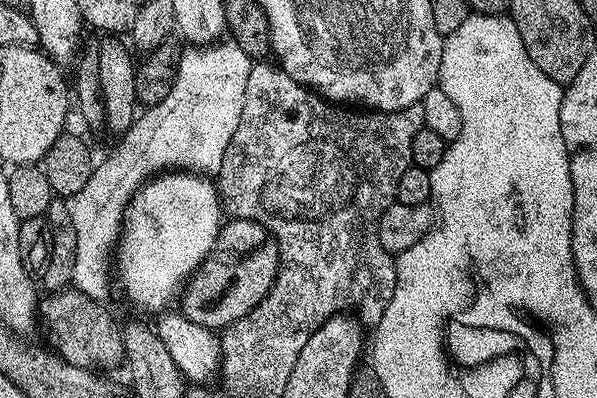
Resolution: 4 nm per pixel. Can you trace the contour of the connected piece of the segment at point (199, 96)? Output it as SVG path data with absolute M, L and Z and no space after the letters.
M210 42L205 46L187 47L180 58L180 66L178 67L178 73L174 79L172 90L168 90L168 98L164 98L164 102L160 102L159 104L149 105L149 107L135 119L133 126L130 127L127 132L121 133L119 140L122 141L111 150L110 156L104 157L103 160L99 159L97 163L95 163L92 178L88 178L88 183L84 186L84 190L80 190L80 194L69 197L68 203L70 205L70 213L72 214L72 226L76 226L76 270L74 271L72 284L73 287L80 289L84 294L88 294L88 298L103 302L109 301L110 280L112 284L112 257L116 252L118 229L122 227L122 216L126 213L128 202L132 199L134 193L138 191L140 185L147 179L147 177L157 173L159 170L167 169L169 166L179 165L176 164L178 162L182 162L184 164L181 165L192 168L197 168L196 166L198 166L199 168L197 169L204 174L217 174L220 170L220 166L224 162L224 150L228 150L228 142L232 142L232 138L240 126L240 114L244 110L244 90L248 87L248 74L250 73L250 65L252 63L250 56L244 54L244 50L240 50L238 44L233 42L225 43L226 44L213 44L213 42Z

